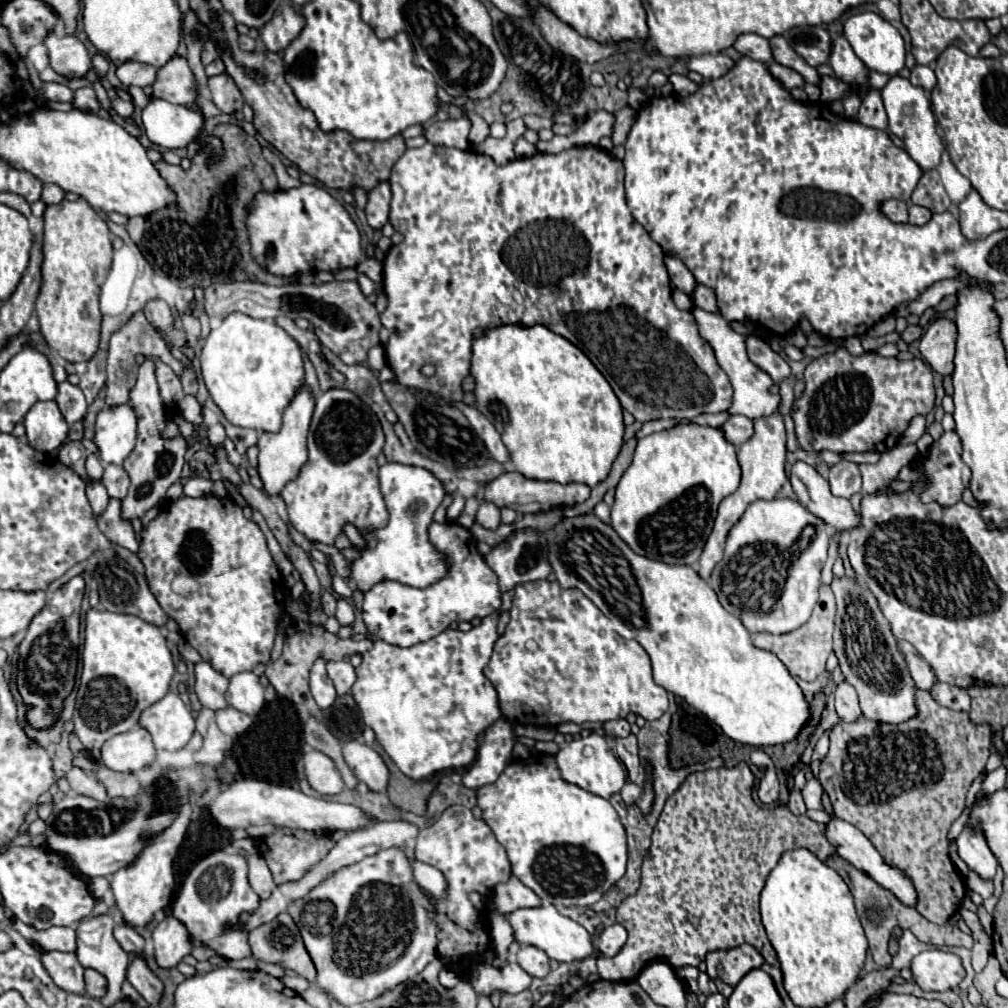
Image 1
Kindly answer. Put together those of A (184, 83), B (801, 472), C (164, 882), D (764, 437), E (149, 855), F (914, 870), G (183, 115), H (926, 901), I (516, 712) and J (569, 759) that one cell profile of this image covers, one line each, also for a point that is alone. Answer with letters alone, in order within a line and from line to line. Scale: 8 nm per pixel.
A
B
C E
D
F H
G
I
J

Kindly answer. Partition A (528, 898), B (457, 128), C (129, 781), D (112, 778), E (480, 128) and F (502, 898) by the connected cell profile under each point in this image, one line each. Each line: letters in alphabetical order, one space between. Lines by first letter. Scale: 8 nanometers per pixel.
A F
B
C D
E

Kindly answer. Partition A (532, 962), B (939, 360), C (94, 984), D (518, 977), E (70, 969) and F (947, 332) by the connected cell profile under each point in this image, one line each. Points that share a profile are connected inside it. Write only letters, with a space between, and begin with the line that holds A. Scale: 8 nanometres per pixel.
A
B F
C
D
E

